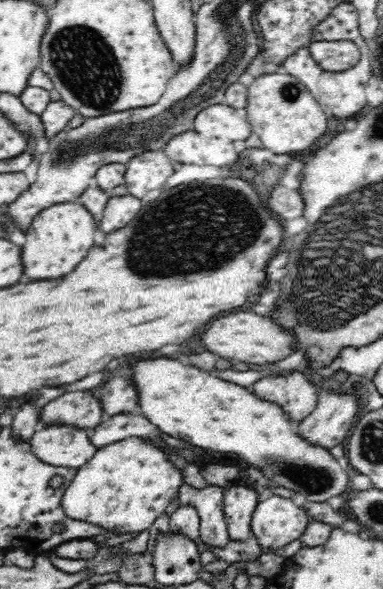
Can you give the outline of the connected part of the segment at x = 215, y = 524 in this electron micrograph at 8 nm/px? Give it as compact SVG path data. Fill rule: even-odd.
M183 483L176 493L180 506L192 506L200 519L199 545L202 550L225 547L230 537L227 531L223 506L225 488L210 485L206 489L196 489Z

